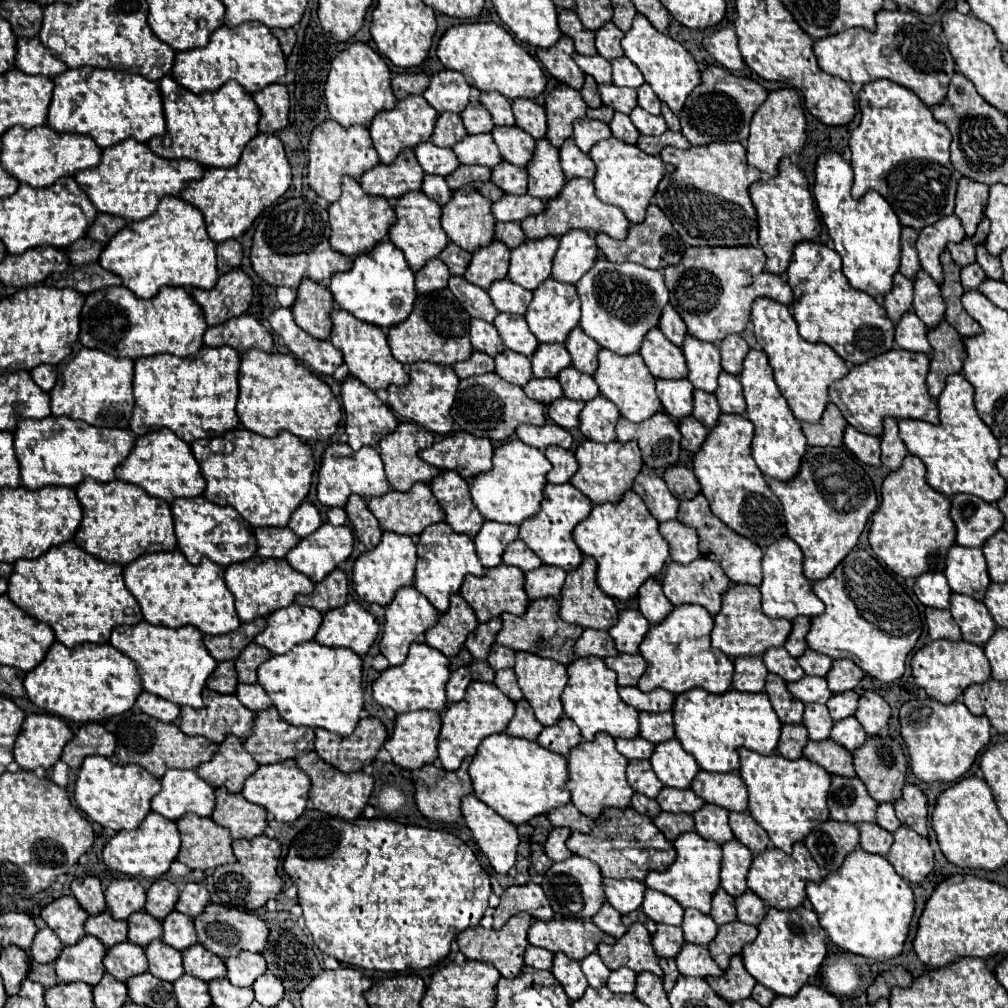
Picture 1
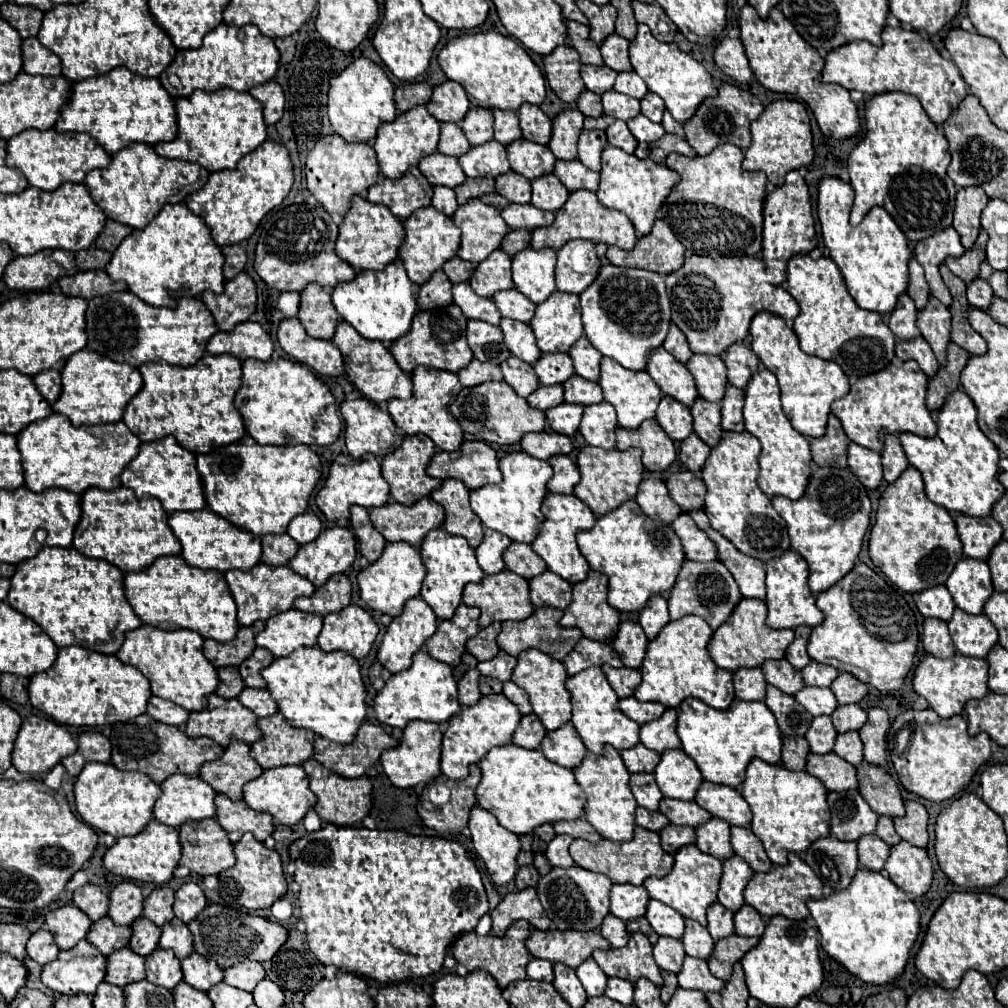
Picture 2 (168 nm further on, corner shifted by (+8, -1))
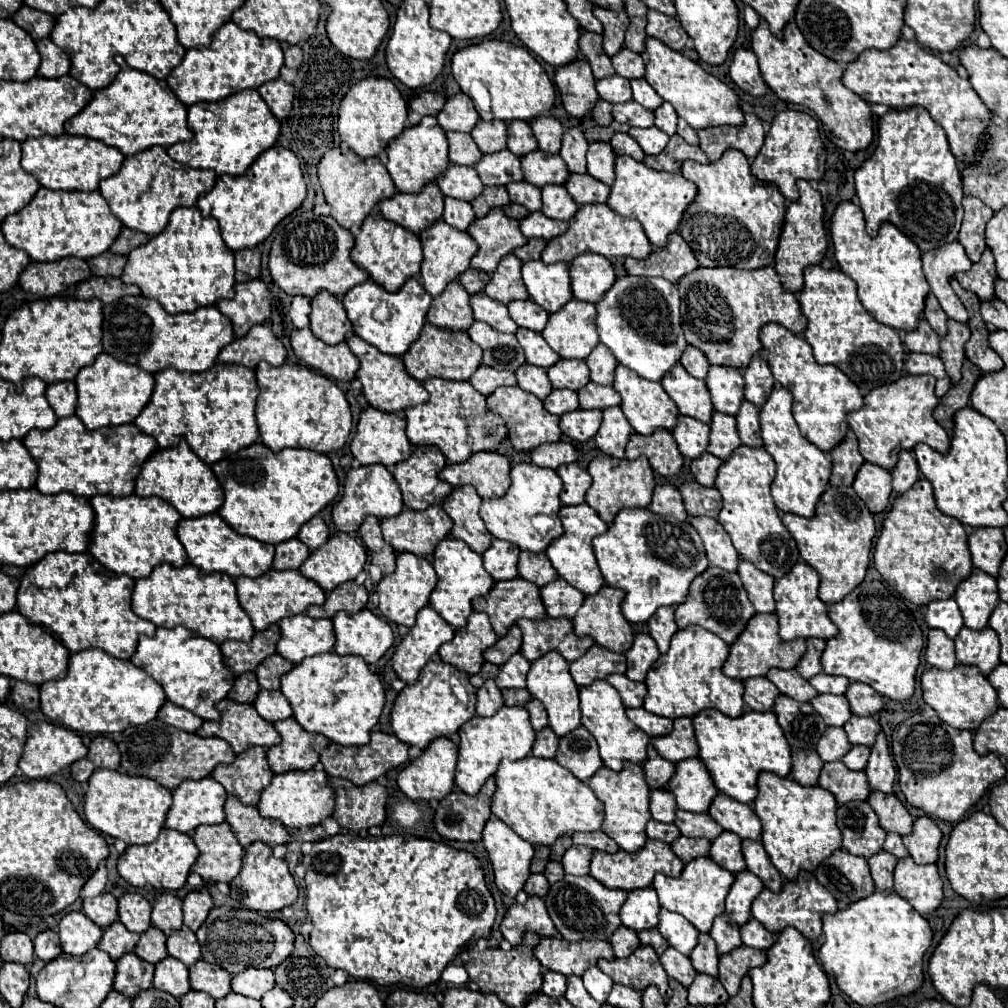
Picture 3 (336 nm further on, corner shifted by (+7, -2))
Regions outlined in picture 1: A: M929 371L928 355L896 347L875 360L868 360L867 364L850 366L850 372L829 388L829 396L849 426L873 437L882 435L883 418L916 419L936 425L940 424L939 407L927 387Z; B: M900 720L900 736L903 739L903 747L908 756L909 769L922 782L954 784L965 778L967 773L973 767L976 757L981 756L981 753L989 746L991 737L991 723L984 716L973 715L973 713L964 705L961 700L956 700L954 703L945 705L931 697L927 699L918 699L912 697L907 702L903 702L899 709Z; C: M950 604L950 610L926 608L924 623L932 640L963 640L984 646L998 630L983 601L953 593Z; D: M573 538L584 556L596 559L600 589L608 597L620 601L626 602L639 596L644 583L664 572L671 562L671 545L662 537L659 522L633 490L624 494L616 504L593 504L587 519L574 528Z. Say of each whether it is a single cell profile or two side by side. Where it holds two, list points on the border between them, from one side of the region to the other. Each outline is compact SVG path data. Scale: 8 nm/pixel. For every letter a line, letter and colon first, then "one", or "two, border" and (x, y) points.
A: one
B: one
C: two, border (949, 610), (951, 617), (959, 628), (962, 639)
D: one

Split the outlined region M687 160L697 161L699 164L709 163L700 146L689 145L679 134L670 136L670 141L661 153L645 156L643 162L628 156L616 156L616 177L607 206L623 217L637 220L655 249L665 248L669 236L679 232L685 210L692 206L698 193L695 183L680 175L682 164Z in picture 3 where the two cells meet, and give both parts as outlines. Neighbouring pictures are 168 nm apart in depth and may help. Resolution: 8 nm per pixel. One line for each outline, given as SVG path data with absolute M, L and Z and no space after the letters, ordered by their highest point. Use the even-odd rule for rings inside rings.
M679 134L670 136L665 149L658 155L645 156L642 163L656 171L680 174L684 161L693 160L699 164L709 163L700 146L689 145Z
M616 156L615 174L607 206L623 217L637 220L655 249L665 248L669 236L679 232L685 210L692 206L696 198L698 189L695 183L678 173L651 169L628 156Z

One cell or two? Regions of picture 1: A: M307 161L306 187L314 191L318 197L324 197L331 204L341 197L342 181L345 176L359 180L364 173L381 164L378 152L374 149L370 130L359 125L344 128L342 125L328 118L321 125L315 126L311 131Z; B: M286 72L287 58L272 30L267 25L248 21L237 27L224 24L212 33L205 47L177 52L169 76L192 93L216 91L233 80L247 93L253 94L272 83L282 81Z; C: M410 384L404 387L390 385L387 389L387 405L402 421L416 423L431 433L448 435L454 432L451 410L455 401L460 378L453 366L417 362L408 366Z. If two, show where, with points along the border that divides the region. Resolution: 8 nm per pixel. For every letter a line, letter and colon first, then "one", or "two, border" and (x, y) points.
A: one
B: one
C: one

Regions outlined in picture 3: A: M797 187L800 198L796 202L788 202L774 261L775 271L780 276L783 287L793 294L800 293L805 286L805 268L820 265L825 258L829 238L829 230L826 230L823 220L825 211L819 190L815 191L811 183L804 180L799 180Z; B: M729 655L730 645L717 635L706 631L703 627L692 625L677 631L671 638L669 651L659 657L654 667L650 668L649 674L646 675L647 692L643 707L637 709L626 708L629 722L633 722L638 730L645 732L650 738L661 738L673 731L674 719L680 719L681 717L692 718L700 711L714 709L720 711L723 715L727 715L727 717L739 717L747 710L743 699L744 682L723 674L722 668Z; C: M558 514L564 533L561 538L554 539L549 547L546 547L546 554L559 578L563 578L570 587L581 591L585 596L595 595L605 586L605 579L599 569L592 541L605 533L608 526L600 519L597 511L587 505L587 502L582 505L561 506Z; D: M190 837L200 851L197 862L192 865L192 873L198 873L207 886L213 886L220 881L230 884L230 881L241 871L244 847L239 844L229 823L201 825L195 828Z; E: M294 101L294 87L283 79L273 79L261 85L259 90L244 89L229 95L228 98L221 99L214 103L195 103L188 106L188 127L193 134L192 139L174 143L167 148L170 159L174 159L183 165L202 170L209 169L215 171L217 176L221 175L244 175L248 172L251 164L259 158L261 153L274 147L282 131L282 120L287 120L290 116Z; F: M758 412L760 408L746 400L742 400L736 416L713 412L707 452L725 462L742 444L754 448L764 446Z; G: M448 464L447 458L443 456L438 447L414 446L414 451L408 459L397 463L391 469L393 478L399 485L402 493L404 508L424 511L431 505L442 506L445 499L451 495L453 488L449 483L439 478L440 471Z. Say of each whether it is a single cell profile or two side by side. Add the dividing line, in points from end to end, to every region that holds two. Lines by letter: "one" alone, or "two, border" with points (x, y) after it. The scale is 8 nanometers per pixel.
A: one
B: two, border (642, 707), (653, 714), (665, 716), (673, 720)
C: one
D: one
E: two, border (259, 90), (258, 92), (267, 107), (281, 120)
F: two, border (734, 416), (737, 434), (742, 443)
G: one

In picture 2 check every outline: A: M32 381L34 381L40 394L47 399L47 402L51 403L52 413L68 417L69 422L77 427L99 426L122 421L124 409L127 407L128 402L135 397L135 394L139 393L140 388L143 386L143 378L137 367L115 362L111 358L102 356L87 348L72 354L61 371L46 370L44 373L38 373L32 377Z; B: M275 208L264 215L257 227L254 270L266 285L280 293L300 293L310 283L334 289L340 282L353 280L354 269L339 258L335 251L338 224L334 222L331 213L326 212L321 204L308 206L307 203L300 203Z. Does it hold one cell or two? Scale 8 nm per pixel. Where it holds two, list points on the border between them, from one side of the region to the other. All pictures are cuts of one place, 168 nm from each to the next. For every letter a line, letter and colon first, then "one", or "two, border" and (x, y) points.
A: two, border (61, 371), (60, 391), (52, 403)
B: one

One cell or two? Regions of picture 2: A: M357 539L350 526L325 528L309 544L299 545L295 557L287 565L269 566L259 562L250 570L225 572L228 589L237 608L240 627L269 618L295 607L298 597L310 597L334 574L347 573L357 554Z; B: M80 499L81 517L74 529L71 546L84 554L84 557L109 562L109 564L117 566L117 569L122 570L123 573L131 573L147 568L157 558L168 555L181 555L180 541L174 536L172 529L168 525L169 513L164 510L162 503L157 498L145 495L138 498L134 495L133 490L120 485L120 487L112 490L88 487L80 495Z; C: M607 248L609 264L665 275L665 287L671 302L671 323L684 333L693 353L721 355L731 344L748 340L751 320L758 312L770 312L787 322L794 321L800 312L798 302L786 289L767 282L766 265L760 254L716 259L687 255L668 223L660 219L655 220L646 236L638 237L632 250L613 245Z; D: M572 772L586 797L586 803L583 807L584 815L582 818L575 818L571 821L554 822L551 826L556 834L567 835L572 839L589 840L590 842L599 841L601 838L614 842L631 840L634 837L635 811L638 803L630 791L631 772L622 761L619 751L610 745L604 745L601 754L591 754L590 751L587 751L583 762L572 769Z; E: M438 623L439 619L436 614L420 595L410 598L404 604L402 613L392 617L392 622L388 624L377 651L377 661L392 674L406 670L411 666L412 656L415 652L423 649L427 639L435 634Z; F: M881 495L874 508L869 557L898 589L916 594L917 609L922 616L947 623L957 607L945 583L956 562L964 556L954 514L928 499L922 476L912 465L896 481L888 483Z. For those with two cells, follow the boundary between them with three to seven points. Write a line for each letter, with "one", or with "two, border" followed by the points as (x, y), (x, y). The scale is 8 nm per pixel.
A: two, border (286, 565), (303, 575), (317, 588)
B: one
C: two, border (686, 254), (678, 269), (664, 274)
D: two, border (583, 816), (593, 827), (601, 837)
E: one
F: two, border (944, 585), (939, 583), (925, 587), (916, 594)

